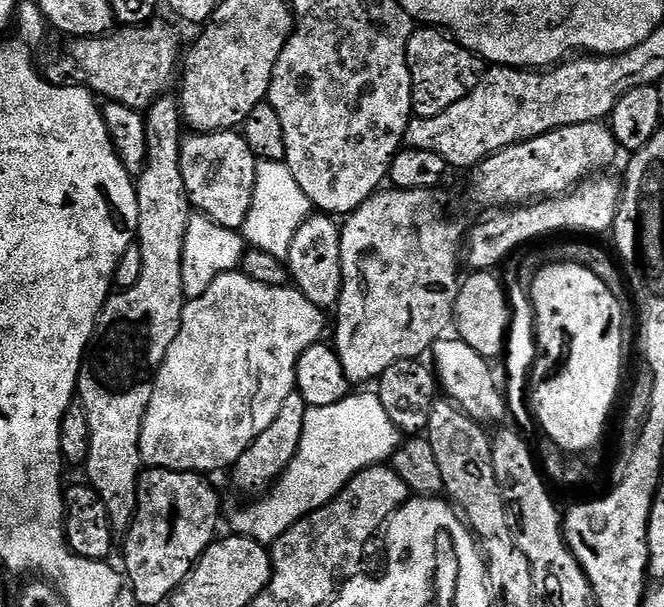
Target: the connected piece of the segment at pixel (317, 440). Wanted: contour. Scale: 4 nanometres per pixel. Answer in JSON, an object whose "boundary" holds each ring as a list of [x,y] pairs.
{"boundary":[[[356,390],[334,406],[309,408],[306,426],[302,426],[302,442],[294,462],[286,466],[270,491],[240,508],[232,516],[231,531],[238,536],[254,538],[254,542],[271,546],[294,522],[311,516],[314,510],[329,504],[362,470],[391,461],[402,443],[402,433],[386,415],[375,391]]]}

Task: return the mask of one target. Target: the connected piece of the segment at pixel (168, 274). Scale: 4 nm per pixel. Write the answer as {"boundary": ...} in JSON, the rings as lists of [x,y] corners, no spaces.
{"boundary":[[[165,94],[147,109],[146,122],[146,162],[142,174],[135,181],[138,198],[138,230],[136,240],[142,250],[142,278],[134,286],[109,295],[104,308],[96,320],[96,329],[88,352],[80,367],[78,400],[86,410],[90,422],[90,454],[86,465],[87,483],[98,490],[98,498],[106,502],[106,514],[110,514],[113,533],[125,534],[134,522],[138,503],[138,486],[142,473],[140,459],[140,435],[142,422],[146,418],[146,406],[150,406],[150,394],[154,394],[152,383],[156,381],[156,371],[170,350],[170,342],[180,329],[186,297],[182,286],[182,250],[186,238],[186,226],[190,215],[188,191],[182,178],[182,117],[177,97]]]}

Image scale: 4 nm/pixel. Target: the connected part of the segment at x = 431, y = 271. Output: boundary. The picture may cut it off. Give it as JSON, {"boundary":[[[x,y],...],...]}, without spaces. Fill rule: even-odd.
{"boundary":[[[385,187],[383,190],[377,190],[373,196],[356,212],[351,212],[343,221],[340,230],[340,241],[342,242],[342,294],[340,301],[337,302],[334,309],[336,315],[336,340],[334,347],[338,358],[342,362],[342,370],[346,370],[346,378],[349,385],[364,386],[367,380],[371,382],[379,381],[381,374],[386,370],[386,366],[394,366],[394,362],[403,360],[419,360],[425,354],[424,351],[431,349],[436,341],[449,331],[456,314],[456,295],[460,289],[461,281],[458,277],[462,269],[462,228],[455,224],[450,217],[444,216],[440,209],[440,204],[436,201],[437,193],[435,191],[423,188],[422,190],[406,190],[405,188]]]}

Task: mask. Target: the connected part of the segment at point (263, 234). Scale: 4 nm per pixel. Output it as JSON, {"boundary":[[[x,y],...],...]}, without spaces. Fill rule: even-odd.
{"boundary":[[[261,160],[256,165],[254,198],[250,202],[248,217],[244,220],[242,235],[252,248],[284,260],[298,226],[308,220],[312,211],[312,204],[306,194],[302,194],[302,186],[294,182],[294,174],[290,174],[288,165],[278,160]]]}

